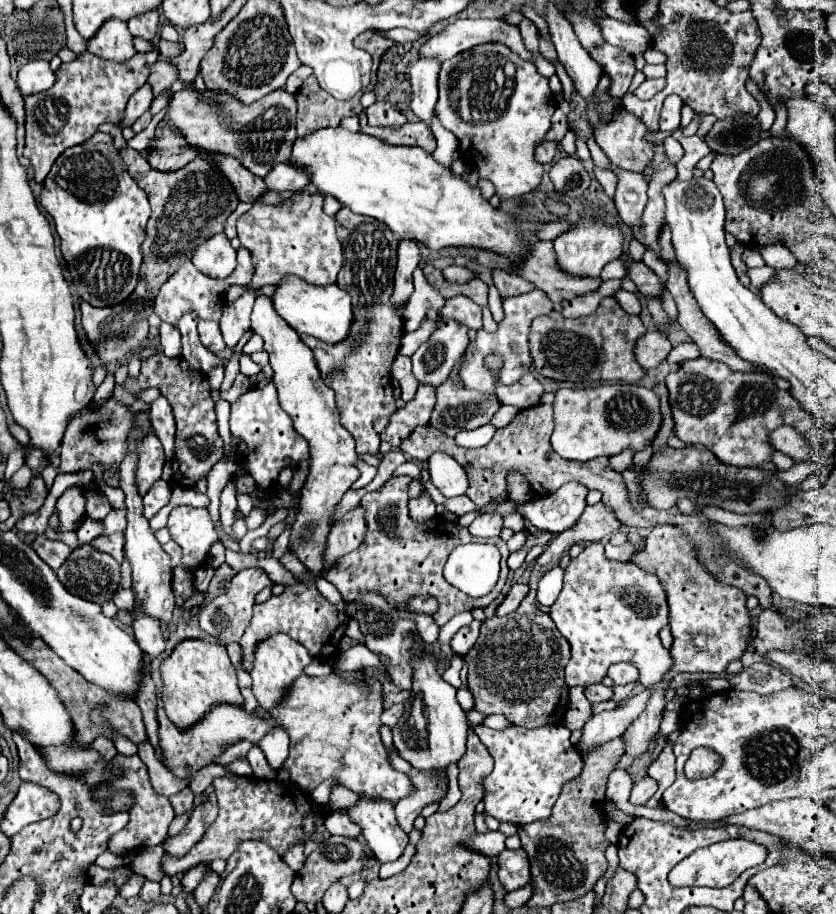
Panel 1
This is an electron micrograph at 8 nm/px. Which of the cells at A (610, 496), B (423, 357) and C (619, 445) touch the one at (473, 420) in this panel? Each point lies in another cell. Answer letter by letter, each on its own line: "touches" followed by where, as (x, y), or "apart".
A: touches (441, 431)
B: touches (450, 372)
C: apart

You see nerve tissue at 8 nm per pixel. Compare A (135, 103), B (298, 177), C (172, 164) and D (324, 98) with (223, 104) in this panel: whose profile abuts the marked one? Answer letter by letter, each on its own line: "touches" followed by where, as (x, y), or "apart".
A: apart
B: touches (272, 167)
C: touches (183, 135)
D: touches (295, 116)

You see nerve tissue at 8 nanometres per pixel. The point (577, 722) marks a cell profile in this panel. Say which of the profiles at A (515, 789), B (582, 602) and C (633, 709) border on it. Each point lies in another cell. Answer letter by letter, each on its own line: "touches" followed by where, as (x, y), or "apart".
A: touches (567, 727)
B: touches (578, 684)
C: touches (587, 720)

